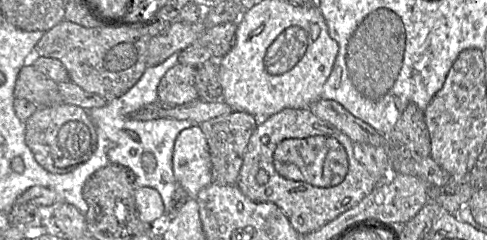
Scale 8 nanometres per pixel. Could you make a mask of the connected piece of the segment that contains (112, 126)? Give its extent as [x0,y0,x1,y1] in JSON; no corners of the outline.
[86,53,199,215]

